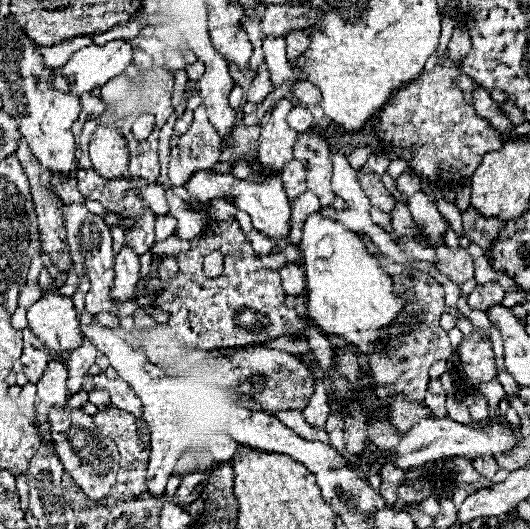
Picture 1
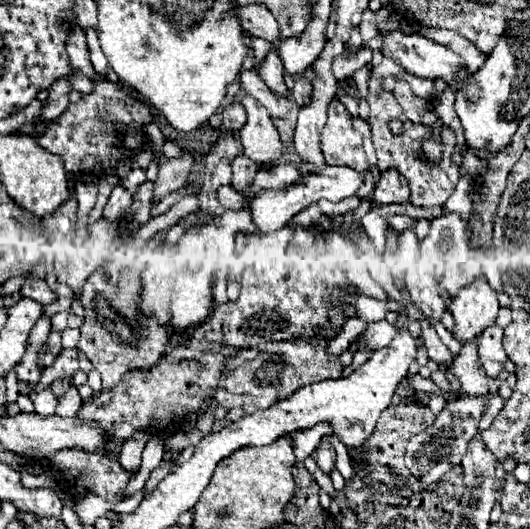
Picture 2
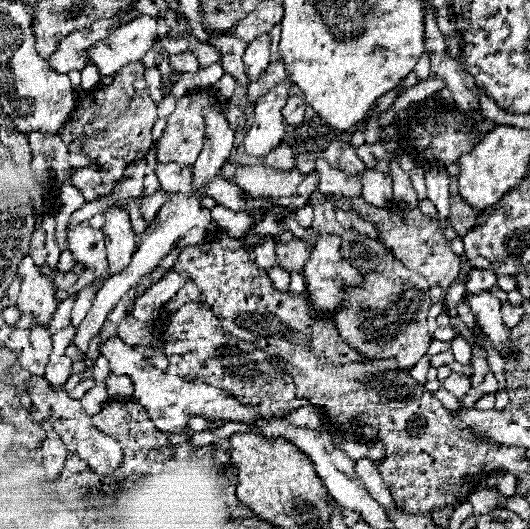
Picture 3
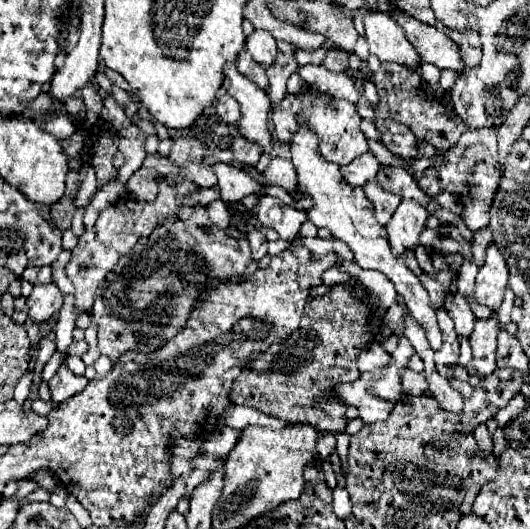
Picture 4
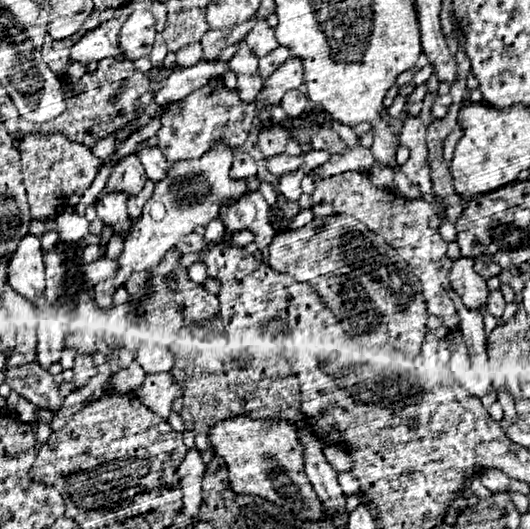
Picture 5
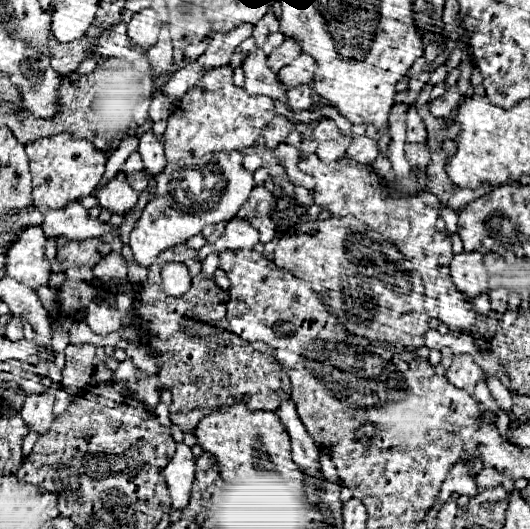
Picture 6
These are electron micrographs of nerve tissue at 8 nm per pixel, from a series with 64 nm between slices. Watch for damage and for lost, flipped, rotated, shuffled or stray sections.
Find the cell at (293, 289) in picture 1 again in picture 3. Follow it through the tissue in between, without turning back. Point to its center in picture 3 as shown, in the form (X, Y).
(266, 257)

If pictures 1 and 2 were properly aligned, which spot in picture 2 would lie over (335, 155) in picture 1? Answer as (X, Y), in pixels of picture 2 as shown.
(200, 155)

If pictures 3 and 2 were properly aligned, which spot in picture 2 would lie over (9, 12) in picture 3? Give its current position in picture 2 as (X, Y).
(518, 14)

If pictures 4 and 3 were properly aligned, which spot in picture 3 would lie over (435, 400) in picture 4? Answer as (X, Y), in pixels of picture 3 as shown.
(102, 402)

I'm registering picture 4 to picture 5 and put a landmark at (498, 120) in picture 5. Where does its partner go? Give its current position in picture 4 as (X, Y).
(25, 120)

